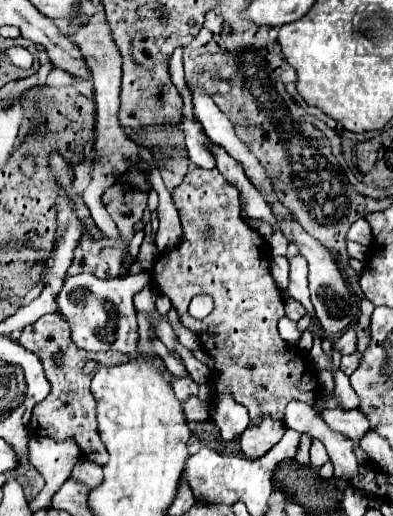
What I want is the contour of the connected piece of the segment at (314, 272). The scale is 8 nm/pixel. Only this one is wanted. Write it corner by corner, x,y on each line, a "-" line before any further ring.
276,220
276,222
282,230
282,234
286,236
286,240
294,242
300,250
300,256
306,258
306,262
308,262
310,296
312,296
312,304
314,304
314,310
316,310
316,316
318,316
322,328
330,334
346,330
358,318
358,310
356,310
358,304
356,304
356,298
350,294
336,260
330,256
330,252
316,238
310,238
310,234
306,234
298,222
294,222
294,220

